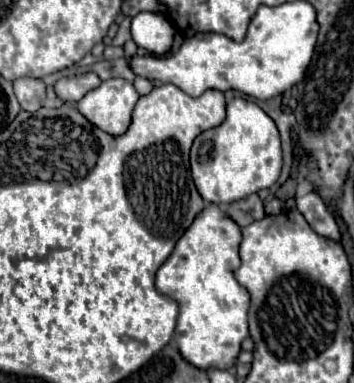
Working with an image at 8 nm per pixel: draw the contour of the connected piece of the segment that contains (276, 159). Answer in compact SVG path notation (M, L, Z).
M234 97L226 105L226 119L194 139L190 167L196 189L208 203L232 203L260 189L272 187L282 169L282 149L276 123L254 101Z

